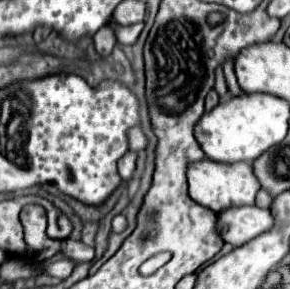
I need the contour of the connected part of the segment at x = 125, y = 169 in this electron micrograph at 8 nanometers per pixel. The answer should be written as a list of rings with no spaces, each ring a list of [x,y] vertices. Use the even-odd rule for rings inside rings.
[[[127,151],[121,159],[119,159],[119,175],[123,177],[123,181],[129,181],[135,173],[135,163],[137,163],[137,153],[135,151]]]

